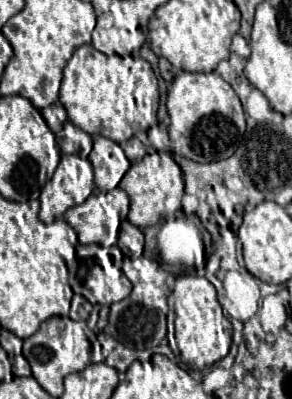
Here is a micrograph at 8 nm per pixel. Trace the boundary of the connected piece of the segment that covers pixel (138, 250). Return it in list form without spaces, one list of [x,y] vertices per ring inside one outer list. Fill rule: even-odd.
[[[127,219],[121,222],[117,242],[125,257],[140,257],[144,251],[144,234],[142,230],[131,224]]]

